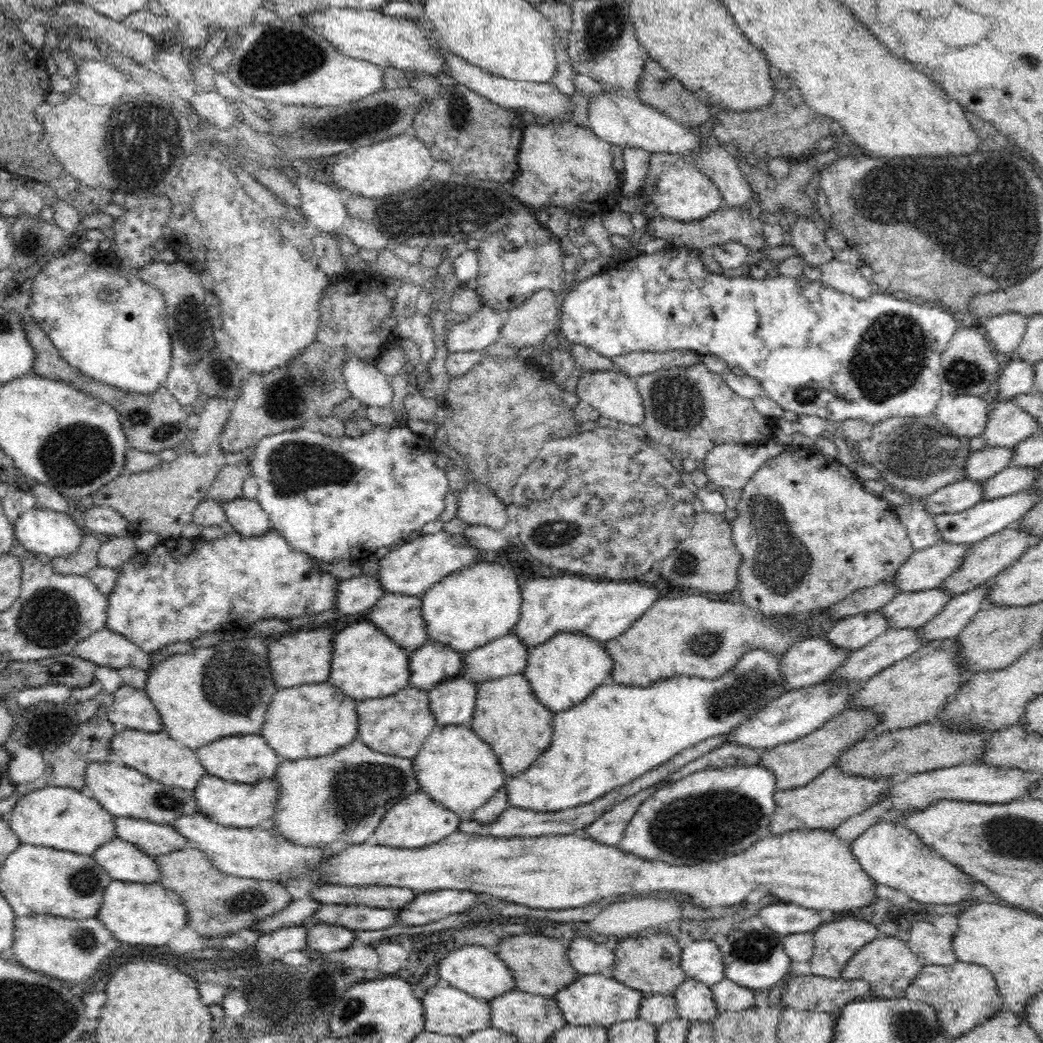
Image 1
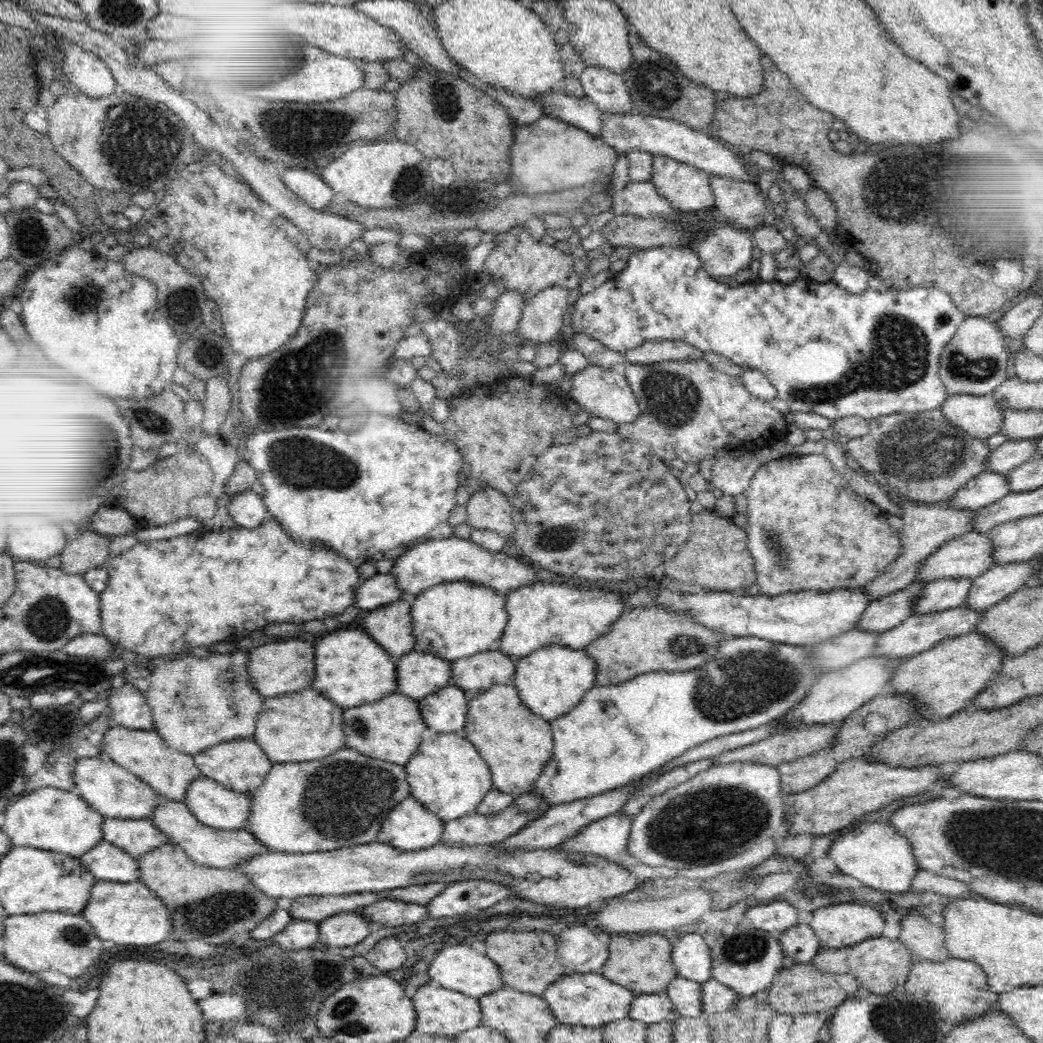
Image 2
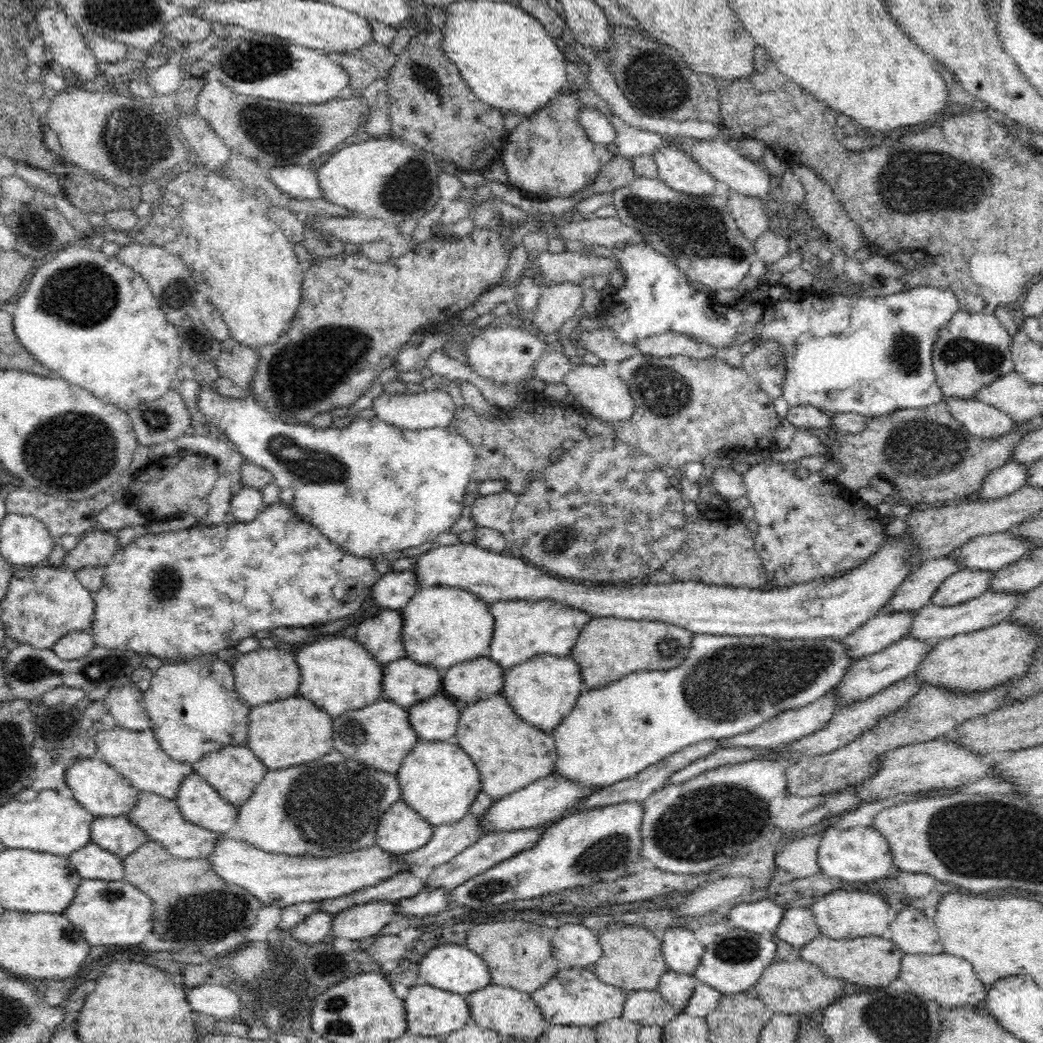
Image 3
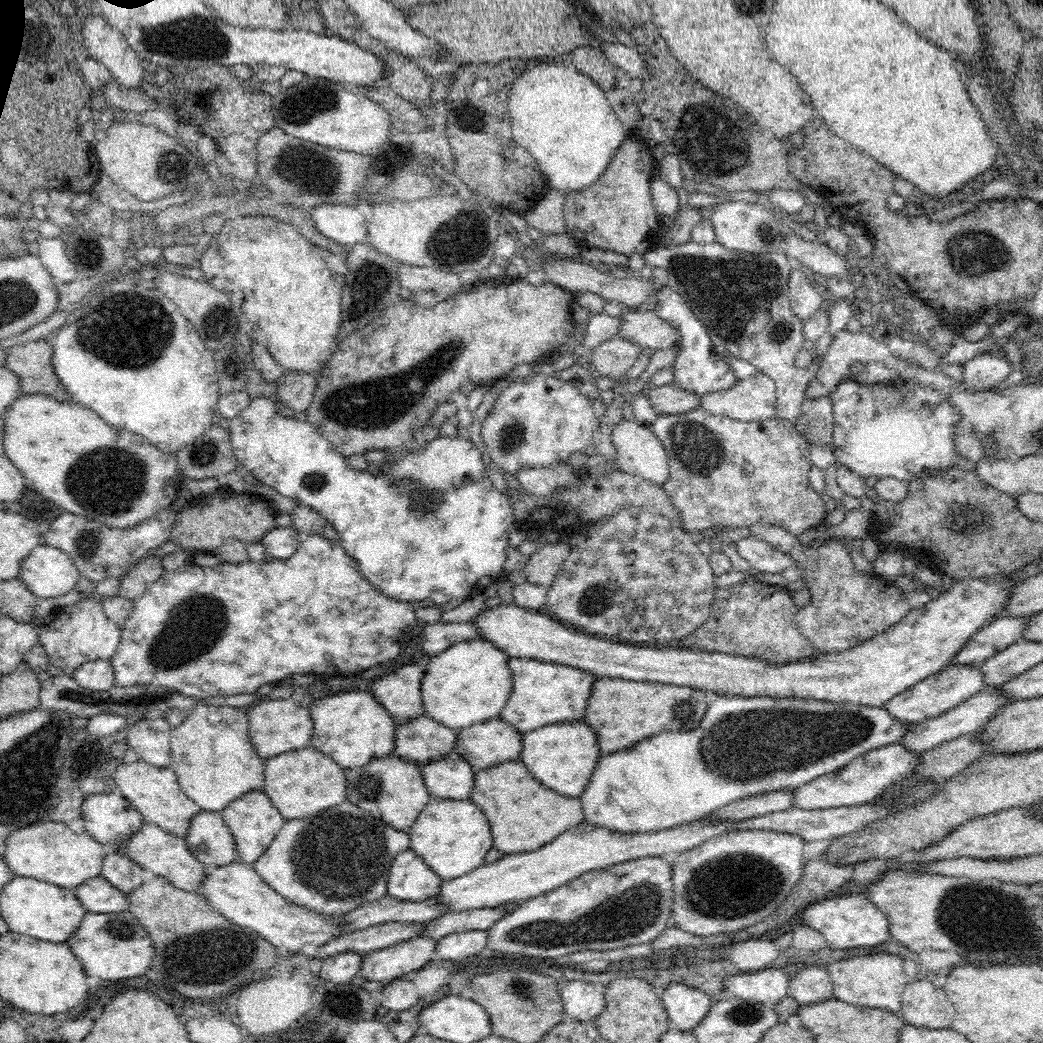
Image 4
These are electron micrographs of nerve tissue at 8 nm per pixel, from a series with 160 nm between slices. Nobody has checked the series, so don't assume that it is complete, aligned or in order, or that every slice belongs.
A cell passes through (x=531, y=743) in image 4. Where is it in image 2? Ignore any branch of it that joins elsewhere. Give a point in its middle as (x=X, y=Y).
(x=553, y=681)

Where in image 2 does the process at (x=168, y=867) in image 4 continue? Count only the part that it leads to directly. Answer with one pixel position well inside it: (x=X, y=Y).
(x=211, y=848)

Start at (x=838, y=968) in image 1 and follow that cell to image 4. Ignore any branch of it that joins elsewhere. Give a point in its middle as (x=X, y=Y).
(x=874, y=982)

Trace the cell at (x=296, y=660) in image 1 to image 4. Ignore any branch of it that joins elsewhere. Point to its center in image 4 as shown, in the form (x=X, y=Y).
(x=276, y=727)

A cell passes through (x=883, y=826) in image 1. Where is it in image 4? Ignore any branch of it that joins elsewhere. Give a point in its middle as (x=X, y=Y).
(x=853, y=921)

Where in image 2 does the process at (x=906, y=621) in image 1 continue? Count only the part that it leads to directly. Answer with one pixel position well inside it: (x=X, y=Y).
(x=944, y=594)

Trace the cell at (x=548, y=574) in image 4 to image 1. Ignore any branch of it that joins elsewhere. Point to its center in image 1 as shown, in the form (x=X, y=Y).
(x=477, y=505)

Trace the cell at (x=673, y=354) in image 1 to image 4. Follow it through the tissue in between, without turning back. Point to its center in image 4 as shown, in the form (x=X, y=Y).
(x=755, y=399)

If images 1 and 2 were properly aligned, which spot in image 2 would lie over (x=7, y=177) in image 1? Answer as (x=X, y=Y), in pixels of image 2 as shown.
(x=7, y=177)

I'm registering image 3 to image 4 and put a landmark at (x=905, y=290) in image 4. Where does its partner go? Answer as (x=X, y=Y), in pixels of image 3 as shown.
(x=854, y=216)

